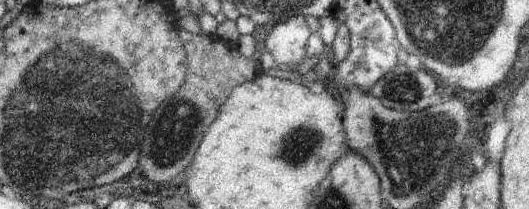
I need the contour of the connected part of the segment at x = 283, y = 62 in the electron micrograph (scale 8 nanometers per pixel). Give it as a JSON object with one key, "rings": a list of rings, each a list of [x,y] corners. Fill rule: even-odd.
{"rings":[[[304,16],[278,22],[269,30],[265,48],[279,66],[285,66],[285,75],[295,73],[297,66],[303,62],[311,33]]]}

